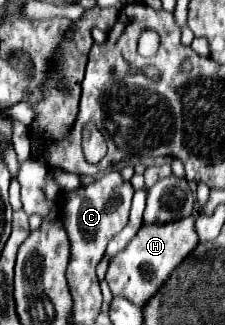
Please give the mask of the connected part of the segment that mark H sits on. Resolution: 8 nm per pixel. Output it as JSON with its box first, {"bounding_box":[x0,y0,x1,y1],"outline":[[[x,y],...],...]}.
{"bounding_box":[106,216,198,306],"outline":[[[188,216],[168,224],[142,226],[124,252],[110,258],[110,268],[106,282],[112,290],[112,296],[126,298],[136,306],[146,306],[146,302],[166,284],[166,278],[178,268],[178,262],[184,262],[190,252],[198,246],[198,234],[194,228],[196,218]]]}

